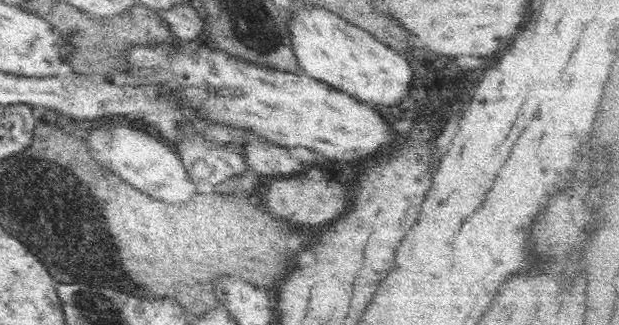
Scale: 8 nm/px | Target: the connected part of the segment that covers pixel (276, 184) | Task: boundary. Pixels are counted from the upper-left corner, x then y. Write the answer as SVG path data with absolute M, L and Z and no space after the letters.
M311 173L300 174L291 177L281 178L279 181L273 181L271 185L267 185L267 196L264 198L264 204L267 210L273 215L291 219L291 221L299 221L299 223L327 223L341 213L349 211L349 197L345 193L345 189L335 183L335 181L317 181Z

